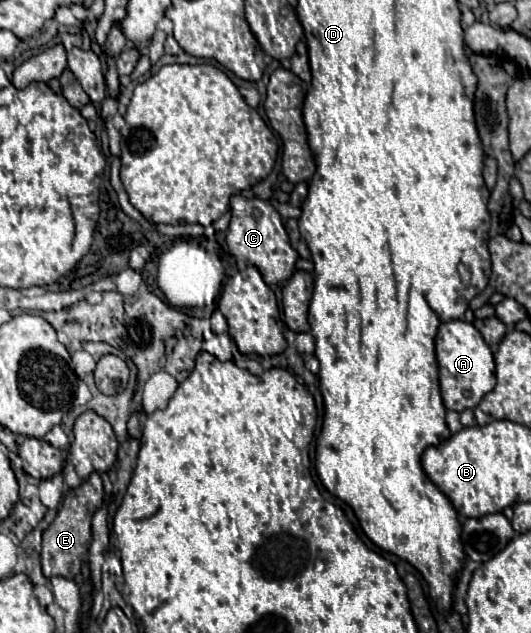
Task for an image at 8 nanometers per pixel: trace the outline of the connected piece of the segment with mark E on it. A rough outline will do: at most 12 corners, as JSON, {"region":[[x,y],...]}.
{"region":[[93,473],[43,533],[45,577],[75,579],[103,503]]}

